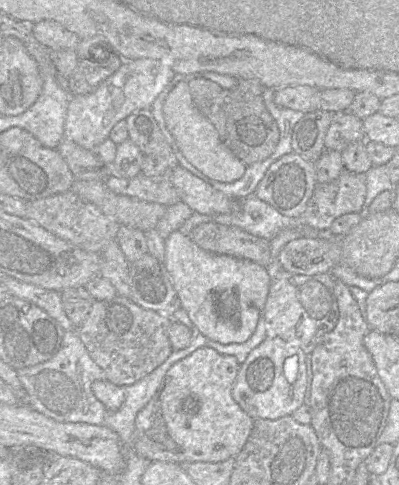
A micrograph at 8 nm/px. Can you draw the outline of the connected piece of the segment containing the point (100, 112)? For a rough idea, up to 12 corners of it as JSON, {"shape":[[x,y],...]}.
{"shape":[[155,59],[123,61],[93,92],[70,96],[64,137],[90,151],[163,89],[200,77]]}

